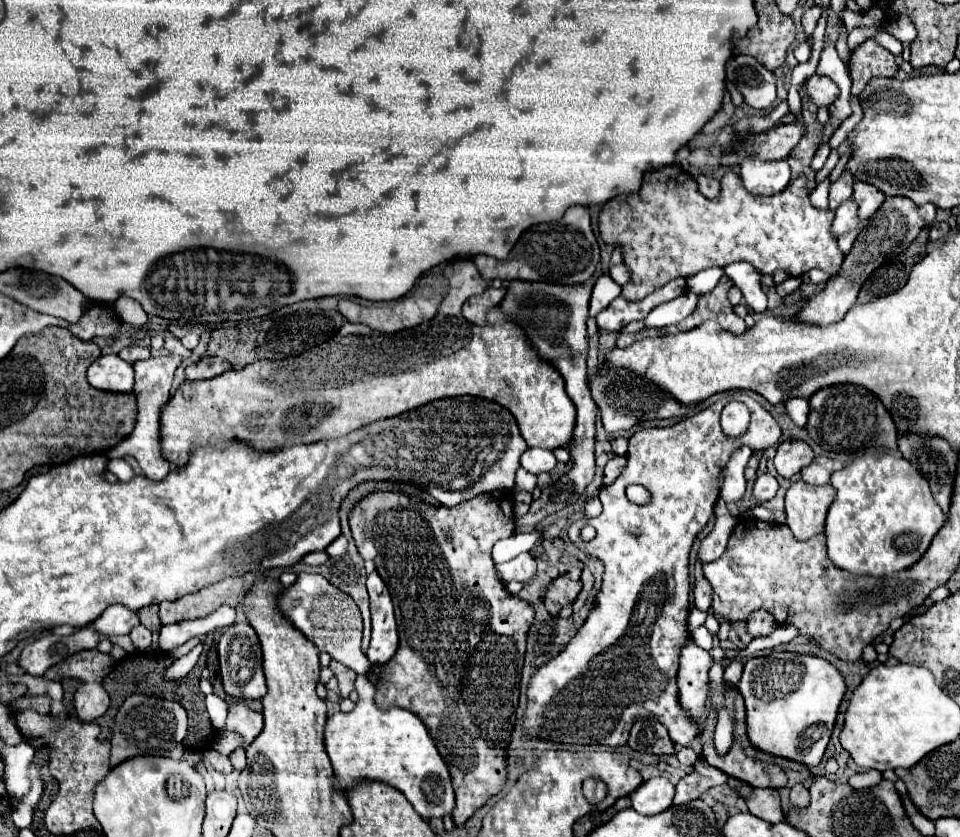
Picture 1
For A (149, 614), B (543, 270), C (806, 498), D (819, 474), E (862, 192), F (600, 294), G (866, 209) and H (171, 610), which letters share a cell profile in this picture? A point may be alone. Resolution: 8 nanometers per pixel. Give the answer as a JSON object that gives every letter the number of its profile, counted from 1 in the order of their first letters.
{"A":1,"B":2,"C":3,"D":4,"E":5,"F":6,"G":5,"H":7}

